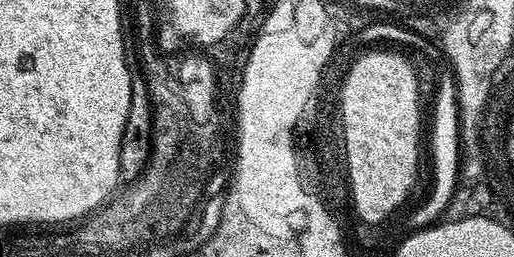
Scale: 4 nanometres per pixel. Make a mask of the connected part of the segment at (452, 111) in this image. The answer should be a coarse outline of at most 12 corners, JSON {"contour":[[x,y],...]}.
{"contour":[[438,73],[431,195],[409,218],[420,231],[442,219],[461,178],[457,78]]}

